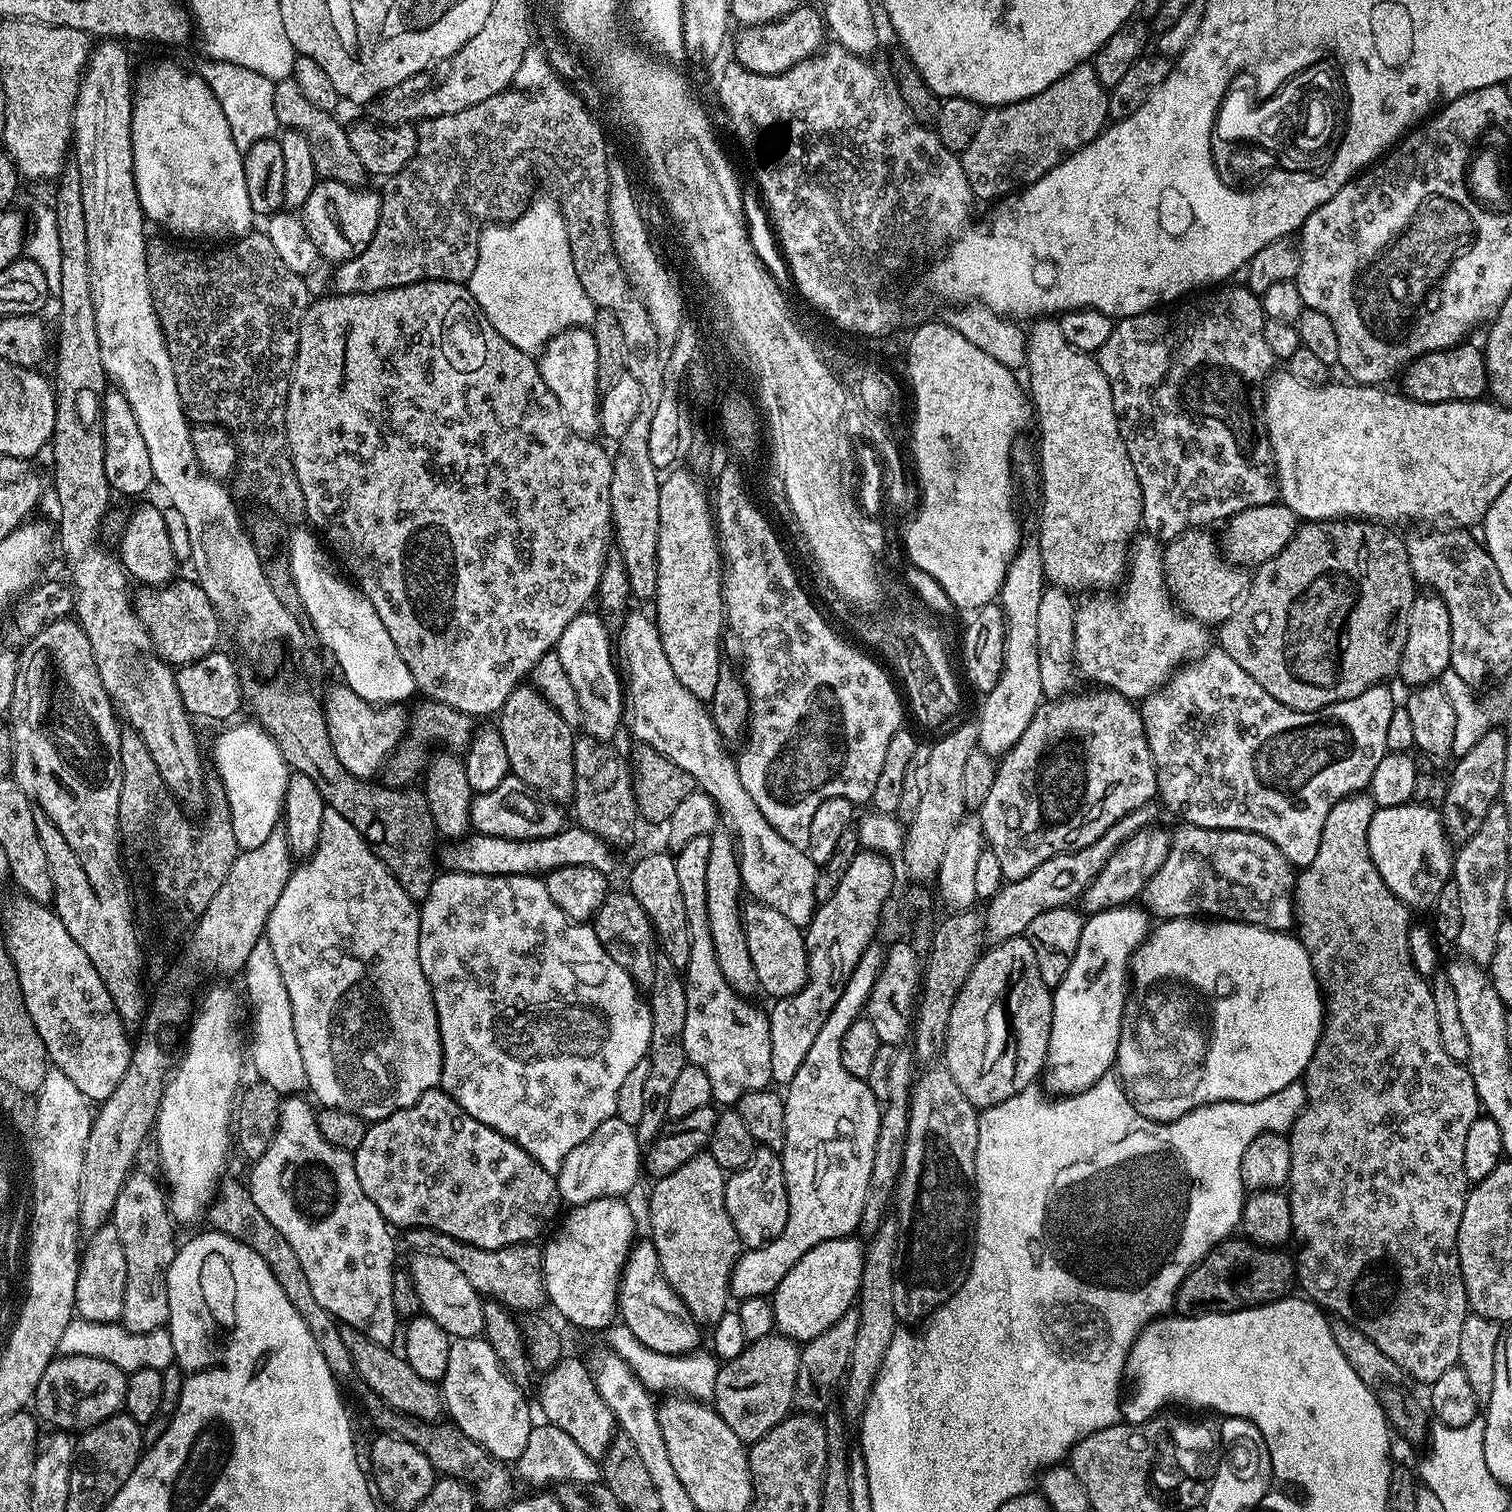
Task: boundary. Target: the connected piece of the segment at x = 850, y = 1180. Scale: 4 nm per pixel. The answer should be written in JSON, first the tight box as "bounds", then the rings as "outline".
{"bounds":[730,958,882,1300],"outline":[[[871,958],[865,959],[857,966],[854,974],[847,980],[844,992],[834,1006],[830,1018],[826,1018],[818,1038],[814,1038],[814,1046],[810,1046],[806,1062],[798,1066],[798,1074],[794,1074],[790,1085],[792,1096],[784,1096],[782,1159],[784,1181],[788,1187],[786,1226],[782,1234],[778,1234],[778,1238],[768,1241],[767,1244],[749,1247],[733,1264],[730,1292],[735,1299],[736,1296],[740,1300],[748,1300],[751,1296],[767,1297],[775,1292],[778,1282],[786,1278],[794,1262],[798,1262],[798,1258],[802,1258],[806,1250],[827,1240],[851,1237],[859,1229],[862,1210],[868,1197],[868,1183],[874,1162],[874,1146],[878,1142],[882,1104],[872,1093],[871,1083],[867,1079],[850,1074],[850,1070],[842,1066],[840,1040],[846,1034],[846,1030],[850,1030],[852,1023],[861,1019],[868,1003],[868,995],[876,981],[877,971],[877,961],[874,962]]]}

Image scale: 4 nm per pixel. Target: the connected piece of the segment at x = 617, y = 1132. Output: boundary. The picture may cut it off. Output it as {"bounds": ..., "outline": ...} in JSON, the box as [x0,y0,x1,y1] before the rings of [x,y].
{"bounds":[556,1115,642,1205],"outline":[[[615,1115],[602,1121],[586,1142],[570,1150],[556,1176],[556,1190],[565,1205],[585,1204],[626,1194],[635,1186],[640,1172],[642,1176],[642,1145],[636,1129],[628,1120]]]}

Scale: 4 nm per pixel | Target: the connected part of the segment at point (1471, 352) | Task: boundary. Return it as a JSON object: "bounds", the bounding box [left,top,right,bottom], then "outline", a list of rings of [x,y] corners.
{"bounds":[1403,342,1489,404],"outline":[[[1461,342],[1450,348],[1439,348],[1437,352],[1428,352],[1425,356],[1419,356],[1411,364],[1403,369],[1404,388],[1403,395],[1411,400],[1417,400],[1423,404],[1441,404],[1451,400],[1478,400],[1489,391],[1488,387],[1488,365],[1483,351],[1480,352],[1469,342]]]}

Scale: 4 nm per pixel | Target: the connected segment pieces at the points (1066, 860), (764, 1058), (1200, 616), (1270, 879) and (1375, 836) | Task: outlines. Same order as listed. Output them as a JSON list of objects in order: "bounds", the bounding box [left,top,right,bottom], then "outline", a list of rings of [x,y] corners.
[{"bounds":[982,809,1154,942],"outline":[[[1140,809],[1126,818],[1122,818],[1110,829],[1107,836],[1103,836],[1089,848],[1083,848],[1071,854],[1051,856],[1028,876],[1005,883],[1000,891],[987,901],[988,913],[983,913],[982,916],[982,928],[987,939],[999,942],[1015,936],[1023,936],[1027,933],[1030,922],[1034,922],[1034,918],[1038,918],[1038,914],[1079,901],[1088,889],[1089,882],[1098,875],[1102,866],[1106,866],[1108,859],[1115,854],[1116,848],[1119,848],[1123,841],[1130,838],[1138,829],[1151,825],[1153,820],[1154,818],[1147,809]]]},{"bounds":[708,991,772,1106],"outline":[[[738,991],[734,996],[716,996],[708,1004],[708,1040],[716,1048],[720,1068],[710,1068],[711,1080],[716,1080],[712,1100],[720,1106],[732,1106],[745,1092],[755,1092],[772,1080],[772,1025],[769,1013],[755,1008]]]},{"bounds":[1162,530,1252,626],"outline":[[[1189,530],[1183,536],[1173,539],[1172,544],[1164,552],[1162,568],[1166,573],[1166,587],[1179,611],[1185,617],[1191,618],[1196,624],[1206,626],[1206,624],[1220,624],[1223,620],[1231,621],[1246,602],[1248,591],[1252,585],[1252,576],[1243,567],[1233,566],[1222,555],[1221,549],[1212,541],[1212,536],[1208,530]]]},{"bounds":[1142,823,1294,932],"outline":[[[1185,823],[1171,833],[1171,844],[1162,866],[1147,880],[1142,908],[1149,917],[1161,921],[1181,918],[1219,918],[1271,928],[1274,932],[1291,929],[1294,924],[1294,868],[1288,859],[1262,834],[1233,828],[1200,828]]]},{"bounds":[1368,803,1454,910],"outline":[[[1416,803],[1377,808],[1370,818],[1368,831],[1370,858],[1378,874],[1382,874],[1382,882],[1386,882],[1388,889],[1412,910],[1435,905],[1454,872],[1454,852],[1448,849],[1449,833],[1445,821],[1444,824],[1440,821],[1441,813]]]}]

